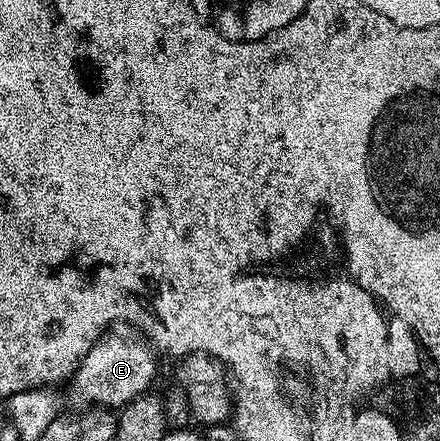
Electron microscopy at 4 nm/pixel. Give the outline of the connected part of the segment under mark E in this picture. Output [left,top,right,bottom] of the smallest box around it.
[69,330,159,410]

